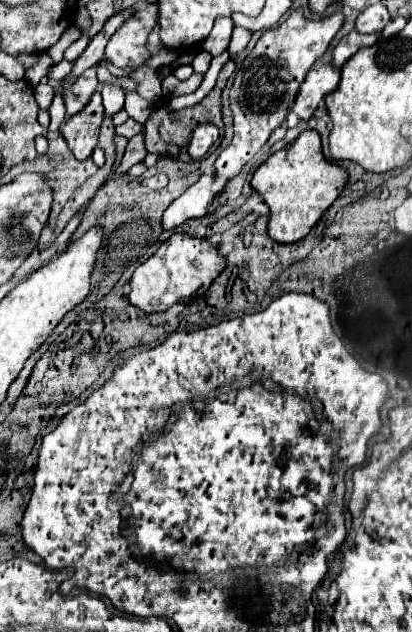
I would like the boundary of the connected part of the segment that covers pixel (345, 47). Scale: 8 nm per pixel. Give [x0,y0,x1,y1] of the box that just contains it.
[331,31,379,69]

